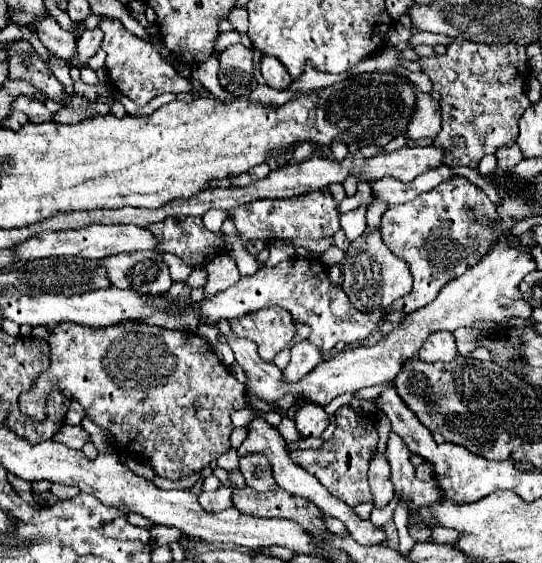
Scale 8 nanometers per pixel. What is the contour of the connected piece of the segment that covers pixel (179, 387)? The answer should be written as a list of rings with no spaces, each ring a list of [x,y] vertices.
[[[62,322],[62,324],[56,324],[52,330],[50,330],[50,366],[46,372],[42,372],[36,382],[32,384],[32,388],[28,392],[22,392],[20,398],[18,398],[18,406],[20,406],[20,412],[24,416],[28,416],[30,420],[36,420],[36,422],[44,422],[46,420],[46,402],[48,402],[48,396],[50,392],[62,392],[62,394],[70,394],[74,396],[84,408],[86,408],[86,414],[88,418],[110,430],[112,436],[118,440],[116,446],[118,446],[118,452],[134,452],[136,456],[142,456],[150,462],[150,466],[156,470],[158,476],[164,476],[164,478],[172,478],[172,480],[178,480],[182,476],[188,476],[192,472],[198,472],[202,470],[204,466],[208,466],[210,462],[216,462],[222,454],[226,454],[230,450],[230,432],[234,430],[232,426],[232,420],[230,420],[230,414],[234,410],[240,410],[246,406],[246,400],[244,400],[244,384],[240,384],[232,374],[230,370],[218,360],[218,356],[214,354],[212,346],[202,340],[198,334],[192,334],[192,332],[178,332],[178,330],[166,330],[166,328],[160,328],[160,326],[150,326],[150,324],[142,324],[142,322],[124,322],[124,324],[116,324],[112,328],[84,328],[84,326],[78,326],[78,324],[68,324],[68,322]]]

